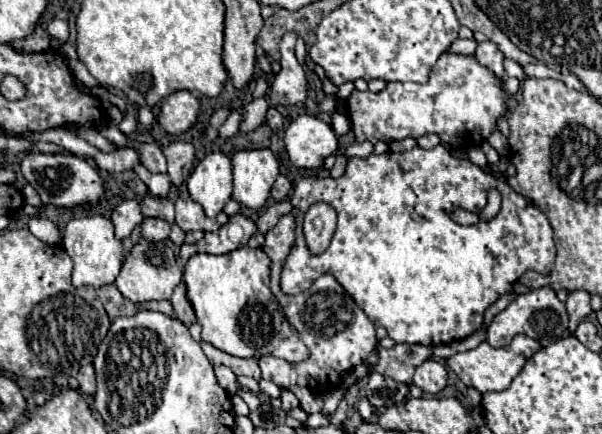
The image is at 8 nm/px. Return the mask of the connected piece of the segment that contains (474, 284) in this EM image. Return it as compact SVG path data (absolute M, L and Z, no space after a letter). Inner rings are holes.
M438 145L430 151L426 149L420 149L420 147L414 147L412 151L406 151L406 153L382 153L382 155L370 155L368 159L350 159L348 161L348 167L344 171L342 177L338 179L332 179L332 177L326 177L326 179L316 179L316 177L306 177L302 179L296 187L294 187L294 193L290 197L292 205L300 209L298 217L296 217L296 245L292 249L292 253L288 255L286 259L286 265L282 269L282 291L288 293L288 295L298 295L302 293L304 289L308 289L320 275L324 273L330 273L336 277L336 281L346 289L346 293L356 301L356 305L374 321L374 325L382 325L386 327L388 331L388 337L394 339L396 343L418 343L418 345L432 345L432 347L438 347L438 345L444 345L444 343L452 343L456 339L464 339L468 335L472 335L480 325L482 325L482 319L484 319L484 311L498 299L502 297L506 291L510 291L510 287L528 271L528 269L534 269L538 273L550 273L552 265L554 265L554 257L556 257L556 247L554 247L554 241L552 241L552 227L546 219L546 215L534 207L534 203L522 195L518 195L506 181L482 171L480 167L472 165L468 159L458 159L454 157L444 145ZM490 189L498 189L500 195L502 195L502 209L500 213L492 219L492 221L480 221L476 225L470 225L470 227L462 227L458 225L450 213L454 207L464 207L466 211L470 213L480 213L486 205L486 199L488 199L488 191ZM318 201L324 201L328 205L332 205L338 213L338 227L336 227L336 233L330 241L330 247L320 253L320 255L314 255L310 253L306 241L304 241L304 233L302 233L302 221L304 221L304 215L308 211L308 207L312 203L318 203Z

